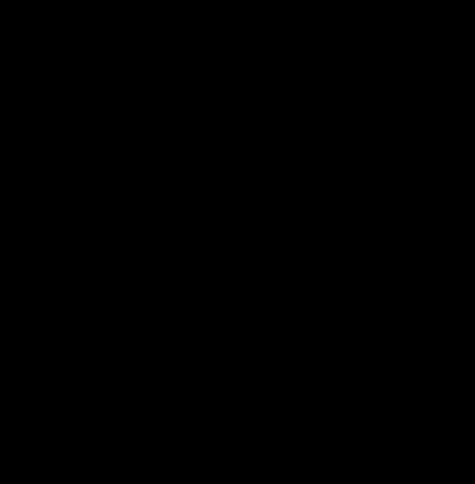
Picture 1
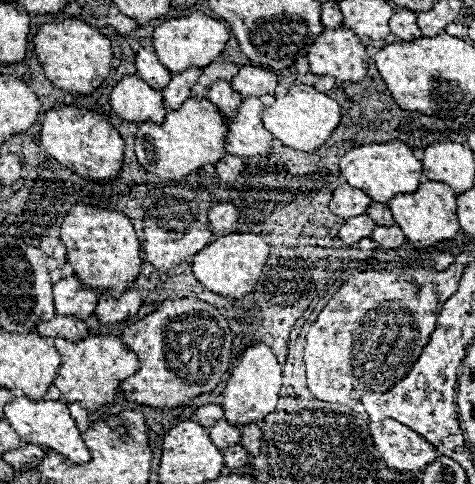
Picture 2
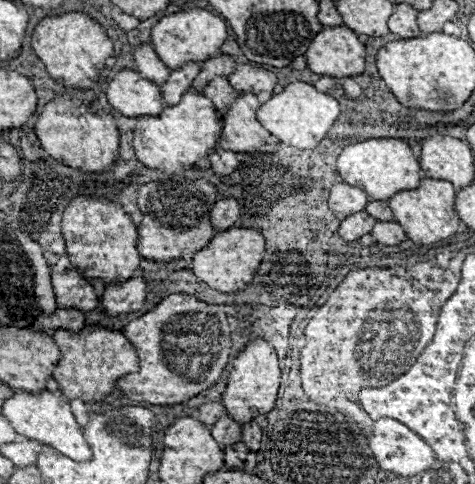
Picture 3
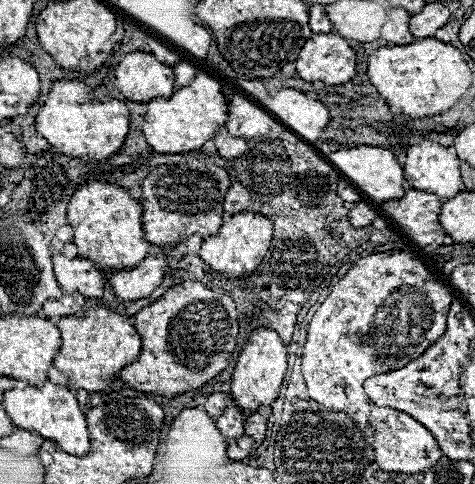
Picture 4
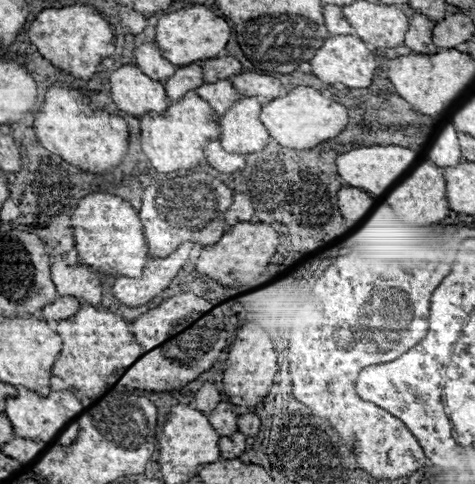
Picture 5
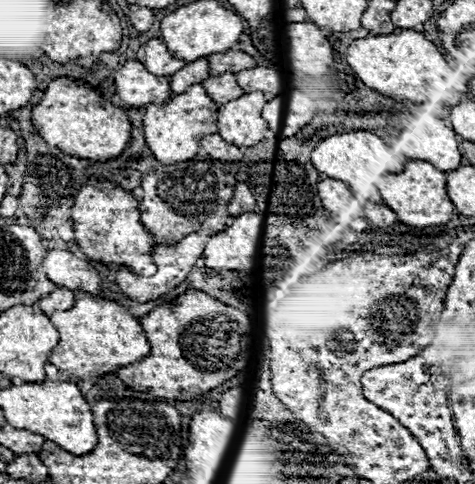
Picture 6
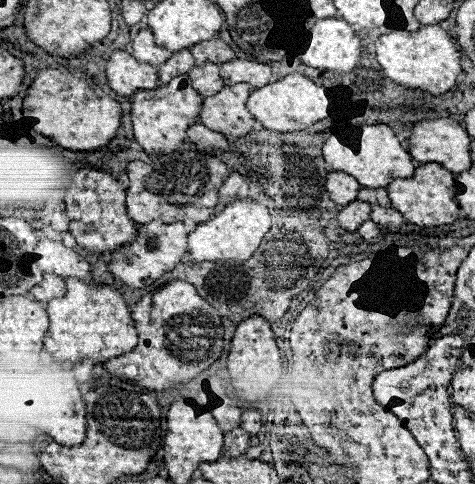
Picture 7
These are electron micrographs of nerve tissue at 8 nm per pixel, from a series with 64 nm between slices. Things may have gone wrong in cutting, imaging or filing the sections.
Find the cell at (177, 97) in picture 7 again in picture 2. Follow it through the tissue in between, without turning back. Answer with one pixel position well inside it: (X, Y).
(194, 135)

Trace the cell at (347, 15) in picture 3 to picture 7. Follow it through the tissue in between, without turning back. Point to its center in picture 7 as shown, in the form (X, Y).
(364, 5)

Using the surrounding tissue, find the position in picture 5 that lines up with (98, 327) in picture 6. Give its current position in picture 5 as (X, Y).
(96, 327)

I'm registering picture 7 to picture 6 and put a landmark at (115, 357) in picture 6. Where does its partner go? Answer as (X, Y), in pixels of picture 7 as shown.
(106, 352)

